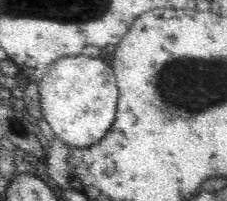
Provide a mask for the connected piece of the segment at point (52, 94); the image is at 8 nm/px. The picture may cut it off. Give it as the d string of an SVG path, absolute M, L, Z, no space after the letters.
M63 56L38 82L41 112L51 130L69 147L88 147L110 130L117 112L117 84L113 68L99 56Z

